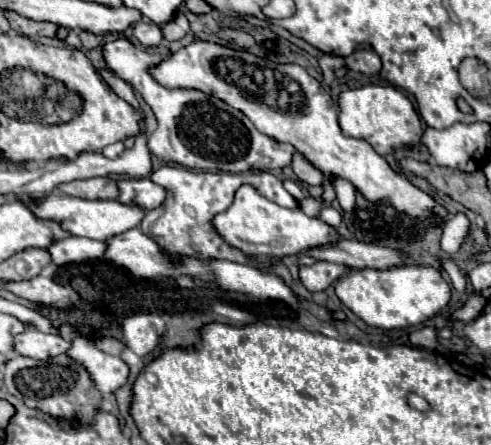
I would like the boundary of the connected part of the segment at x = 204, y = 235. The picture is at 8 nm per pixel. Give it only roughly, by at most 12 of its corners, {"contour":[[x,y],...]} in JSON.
{"contour":[[154,170],[168,196],[142,232],[172,256],[246,262],[210,226],[242,184],[296,208],[264,171]]}

